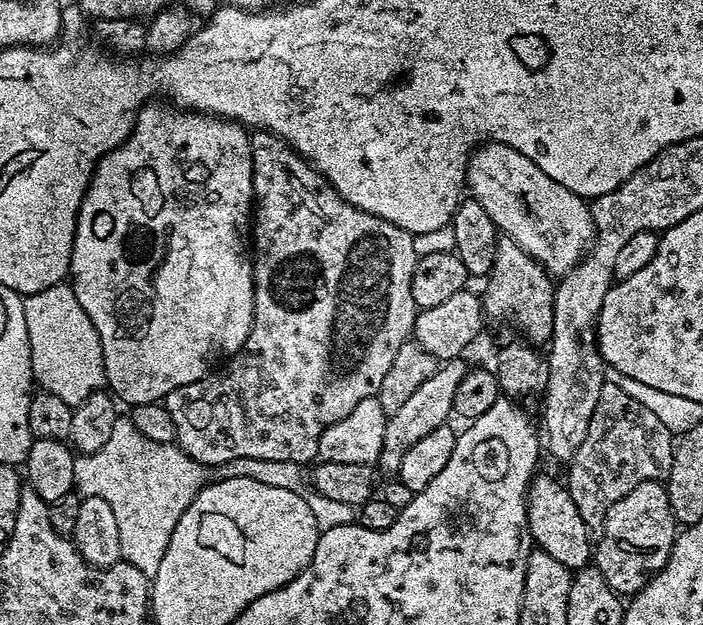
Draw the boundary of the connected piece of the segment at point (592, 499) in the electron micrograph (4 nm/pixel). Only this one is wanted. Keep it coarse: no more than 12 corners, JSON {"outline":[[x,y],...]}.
{"outline":[[604,383],[566,468],[589,533],[672,465],[673,432]]}

